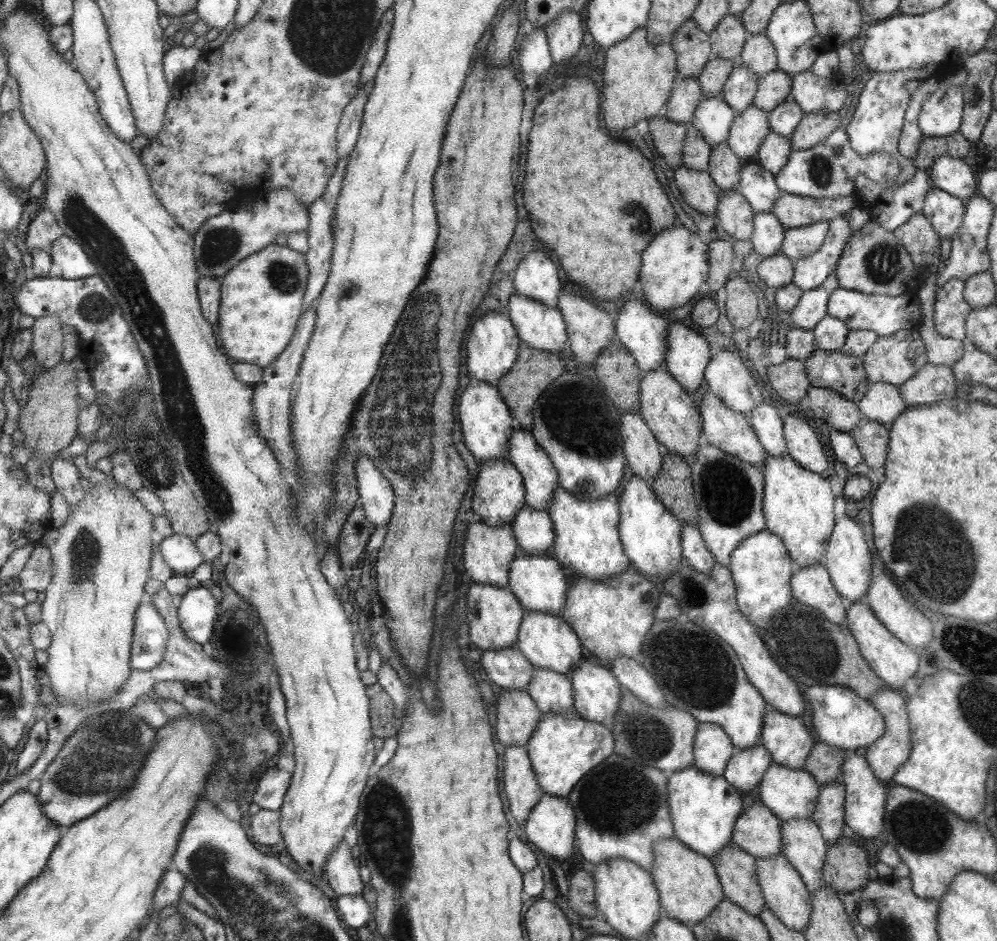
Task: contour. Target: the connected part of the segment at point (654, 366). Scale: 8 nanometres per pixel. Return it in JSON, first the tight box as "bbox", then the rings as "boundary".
{"bbox":[615,298,669,372],"boundary":[[[635,298],[625,302],[615,314],[615,334],[617,342],[626,347],[626,351],[632,355],[639,369],[644,372],[664,369],[666,350],[668,348],[669,322],[661,318],[659,314],[651,310],[646,303],[641,303]]]}

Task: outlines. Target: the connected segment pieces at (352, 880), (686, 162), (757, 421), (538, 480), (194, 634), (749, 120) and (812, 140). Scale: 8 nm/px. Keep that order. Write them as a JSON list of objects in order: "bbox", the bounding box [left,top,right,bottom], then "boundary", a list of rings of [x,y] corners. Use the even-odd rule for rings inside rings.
[{"bbox":[324,840,364,896],"boundary":[[[342,840],[327,858],[324,876],[327,886],[339,896],[361,895],[364,887],[357,866],[353,865],[352,855],[347,842]]]},{"bbox":[682,124,711,171],"boundary":[[[691,124],[686,125],[683,139],[682,166],[693,171],[706,171],[709,168],[711,147]]]},{"bbox":[746,402,786,457],"boundary":[[[761,402],[758,408],[754,408],[746,417],[758,436],[758,441],[762,443],[766,455],[779,457],[785,455],[786,440],[783,440],[781,432],[781,418],[777,416],[773,406]]]},{"bbox":[506,428,559,510],"boundary":[[[516,428],[511,434],[506,459],[522,475],[525,505],[535,510],[549,510],[554,491],[559,488],[558,471],[529,431]]]},{"bbox":[177,588,215,645],"boundary":[[[188,588],[182,594],[177,607],[177,620],[189,641],[199,645],[207,643],[213,628],[215,606],[215,598],[205,588]]]},{"bbox":[726,107,767,163],"boundary":[[[747,107],[747,110],[742,110],[738,117],[735,117],[731,125],[730,136],[727,137],[726,143],[733,153],[741,160],[742,163],[754,161],[759,145],[767,136],[767,114],[759,107]]]},{"bbox":[789,109,841,150],"boundary":[[[823,109],[813,113],[802,113],[798,128],[789,136],[793,150],[807,150],[829,137],[835,129],[840,128],[841,119],[834,112]]]}]

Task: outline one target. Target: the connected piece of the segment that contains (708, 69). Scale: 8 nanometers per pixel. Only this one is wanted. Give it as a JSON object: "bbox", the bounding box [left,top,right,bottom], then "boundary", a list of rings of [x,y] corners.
{"bbox":[697,56,737,97],"boundary":[[[712,56],[701,72],[697,74],[697,80],[703,97],[722,96],[723,85],[730,76],[731,69],[737,64],[737,59],[726,59]]]}

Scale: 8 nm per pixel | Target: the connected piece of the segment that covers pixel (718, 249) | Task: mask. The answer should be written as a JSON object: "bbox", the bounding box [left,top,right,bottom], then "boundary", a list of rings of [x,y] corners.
{"bbox":[706,239,734,295],"boundary":[[[715,239],[709,242],[707,250],[710,255],[710,276],[706,283],[712,295],[719,288],[723,288],[732,275],[734,258],[731,245],[727,241]]]}

